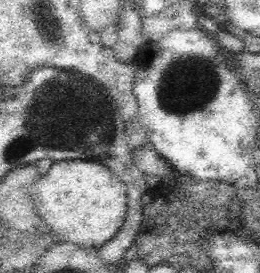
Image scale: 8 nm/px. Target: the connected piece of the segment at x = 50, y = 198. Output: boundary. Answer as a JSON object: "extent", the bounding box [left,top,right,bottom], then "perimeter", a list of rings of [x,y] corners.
{"extent":[35,160,128,248],"perimeter":[[[62,160],[54,162],[47,174],[35,182],[35,210],[39,210],[39,226],[47,224],[51,234],[57,234],[57,243],[71,242],[85,248],[102,247],[110,241],[125,222],[128,209],[126,184],[111,170],[99,162],[86,160]]]}

